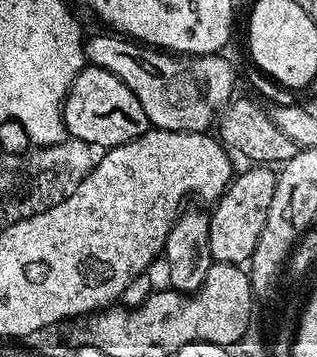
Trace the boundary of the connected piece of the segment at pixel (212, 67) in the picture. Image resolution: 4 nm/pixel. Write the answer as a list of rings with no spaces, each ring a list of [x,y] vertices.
[[[116,32],[93,34],[84,39],[85,60],[88,65],[98,66],[123,80],[131,92],[135,92],[135,100],[143,104],[143,112],[147,112],[150,127],[158,130],[182,130],[188,134],[199,134],[208,131],[216,123],[220,113],[229,105],[234,97],[233,85],[237,78],[233,75],[233,66],[221,54],[195,54],[182,56],[172,52],[162,52],[156,48],[138,44]]]

